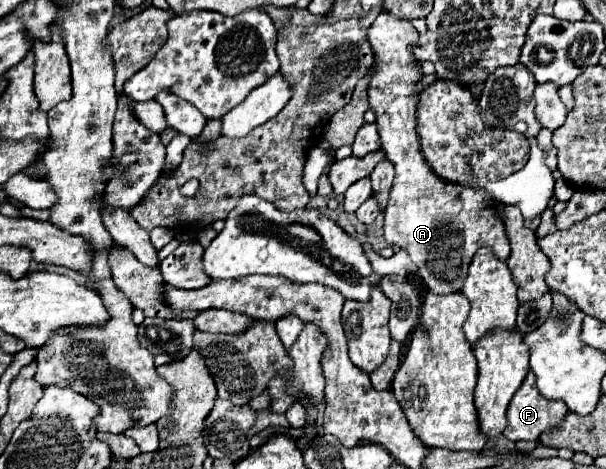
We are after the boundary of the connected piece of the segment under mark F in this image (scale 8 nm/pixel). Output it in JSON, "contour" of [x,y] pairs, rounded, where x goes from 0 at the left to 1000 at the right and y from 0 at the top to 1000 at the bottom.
{"contour":[[[871,793],[861,823],[838,861],[838,908],[828,925],[845,942],[888,938],[901,913],[924,904],[934,878],[937,870],[927,853],[904,853],[891,840],[884,827],[884,802]]]}

